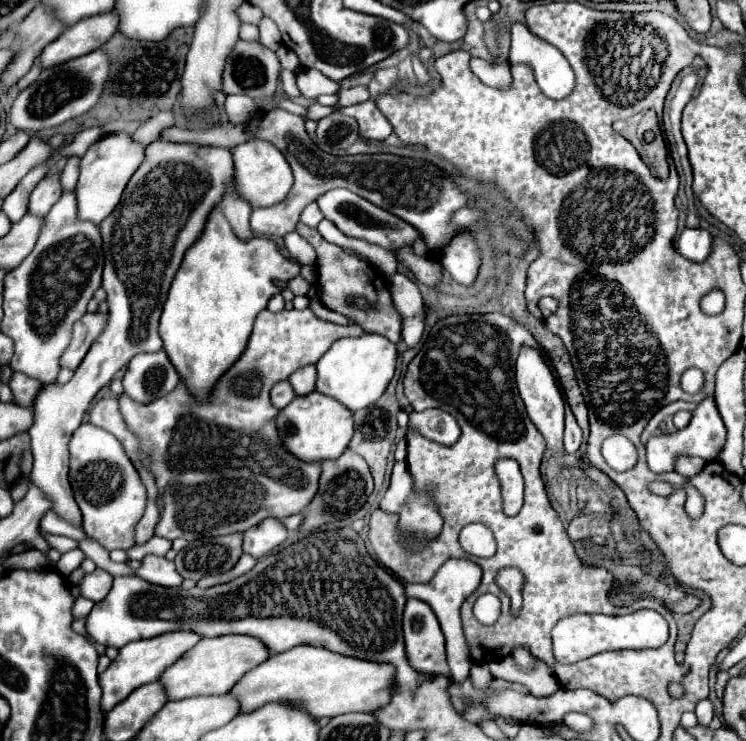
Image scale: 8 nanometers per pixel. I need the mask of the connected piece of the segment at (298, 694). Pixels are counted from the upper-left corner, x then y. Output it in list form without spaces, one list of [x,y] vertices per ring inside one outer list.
[[[295,646],[293,650],[273,654],[263,664],[247,672],[231,690],[241,702],[241,712],[255,710],[267,702],[281,702],[305,708],[311,716],[339,716],[349,712],[375,712],[391,702],[395,668],[385,662],[343,656],[327,648]]]

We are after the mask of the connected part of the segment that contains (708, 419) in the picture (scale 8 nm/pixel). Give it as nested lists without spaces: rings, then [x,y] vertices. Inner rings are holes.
[[[707,396],[703,400],[703,404],[699,404],[695,408],[693,418],[691,418],[687,428],[677,430],[669,436],[653,436],[647,442],[647,464],[655,474],[661,474],[661,472],[671,472],[673,470],[673,464],[675,464],[677,456],[699,456],[705,462],[711,462],[723,450],[725,438],[727,438],[727,430],[725,430],[725,424],[723,424],[723,420],[717,412],[715,400],[713,400],[713,396]]]

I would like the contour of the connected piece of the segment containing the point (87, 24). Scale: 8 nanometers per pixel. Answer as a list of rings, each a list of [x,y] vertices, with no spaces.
[[[115,10],[89,16],[87,20],[79,20],[79,24],[67,26],[63,34],[41,52],[43,68],[51,64],[63,64],[63,60],[73,60],[93,52],[95,48],[101,48],[117,32],[117,26],[119,16]]]

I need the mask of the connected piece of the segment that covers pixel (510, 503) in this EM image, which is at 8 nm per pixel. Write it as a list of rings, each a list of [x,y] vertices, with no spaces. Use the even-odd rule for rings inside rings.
[[[499,460],[495,470],[501,480],[505,514],[515,516],[523,506],[523,476],[519,472],[519,464],[515,460]]]

